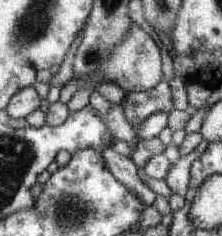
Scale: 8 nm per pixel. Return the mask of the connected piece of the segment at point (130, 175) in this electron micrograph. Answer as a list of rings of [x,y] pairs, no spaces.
[[[113,147],[104,149],[101,154],[106,167],[130,193],[134,193],[146,207],[153,205],[156,199],[154,187],[139,177],[136,164],[132,159],[116,153]]]

